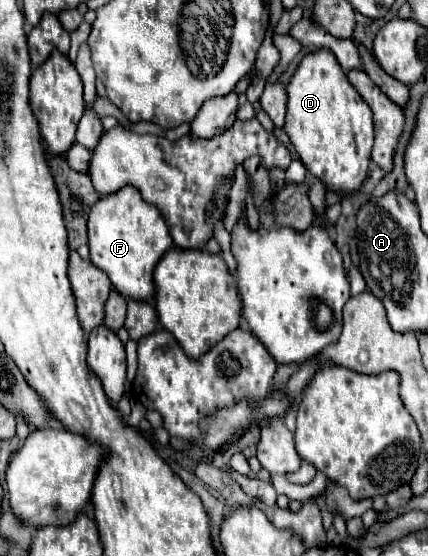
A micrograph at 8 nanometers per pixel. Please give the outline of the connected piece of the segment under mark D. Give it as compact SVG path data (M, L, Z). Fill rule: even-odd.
M328 48L308 52L298 64L288 84L286 126L292 146L304 166L324 178L326 188L336 192L358 190L368 174L370 150L374 142L374 116L358 90L346 82L346 72Z

